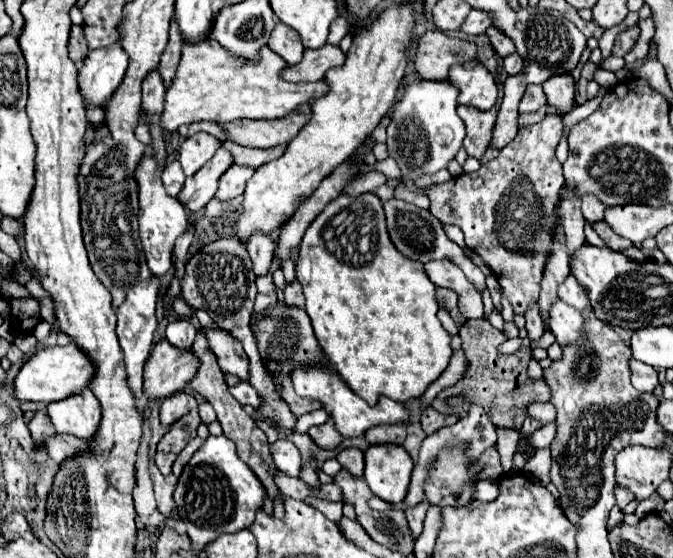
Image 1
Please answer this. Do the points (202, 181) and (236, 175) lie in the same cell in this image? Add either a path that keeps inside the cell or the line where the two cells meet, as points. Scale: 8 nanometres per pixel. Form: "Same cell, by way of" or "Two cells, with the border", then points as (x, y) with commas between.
Two cells, with the border (215, 197), (220, 177), (235, 164)

